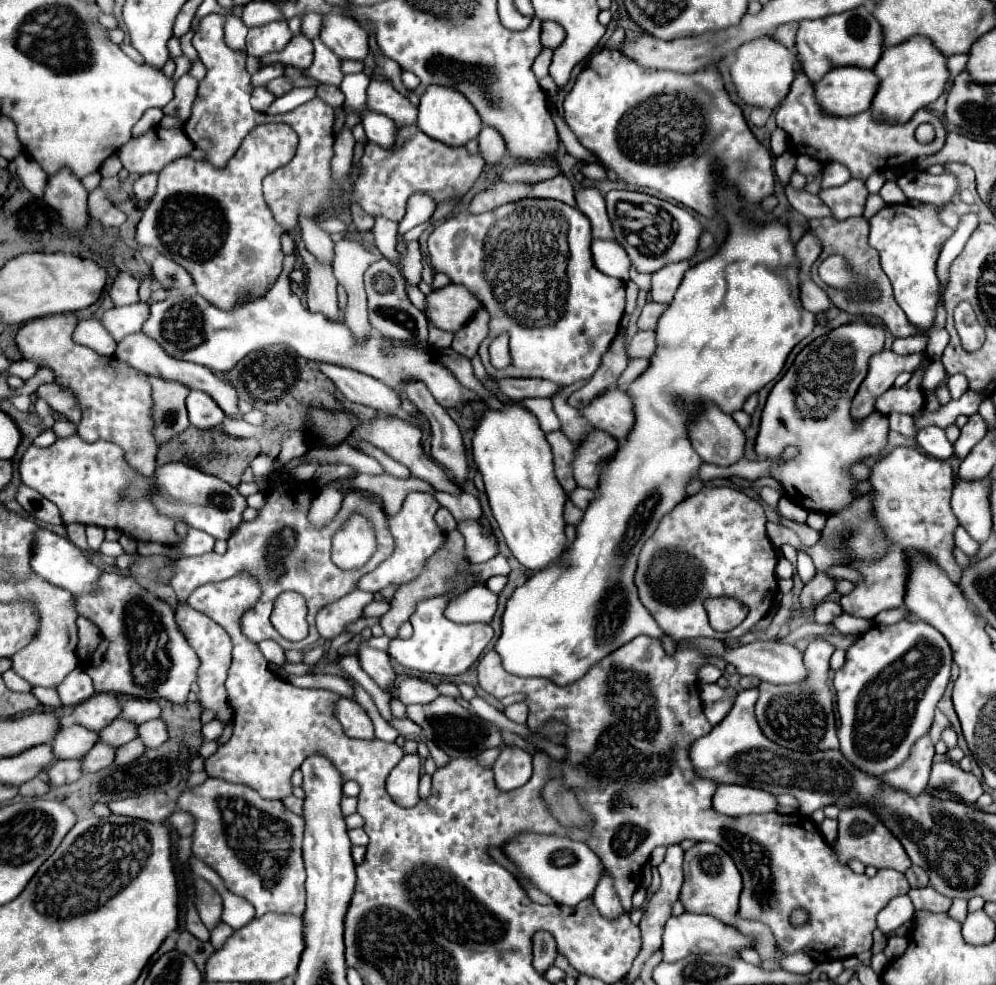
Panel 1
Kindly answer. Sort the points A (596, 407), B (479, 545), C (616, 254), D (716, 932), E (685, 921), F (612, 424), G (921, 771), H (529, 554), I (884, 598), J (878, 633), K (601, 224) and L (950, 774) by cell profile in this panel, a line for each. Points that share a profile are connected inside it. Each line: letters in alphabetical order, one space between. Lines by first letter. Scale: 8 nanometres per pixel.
A F
B
C
D E
G
H
I
J
K
L

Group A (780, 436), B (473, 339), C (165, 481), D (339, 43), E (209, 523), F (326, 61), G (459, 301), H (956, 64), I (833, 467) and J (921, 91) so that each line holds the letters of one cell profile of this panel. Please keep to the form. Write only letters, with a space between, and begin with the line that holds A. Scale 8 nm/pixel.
A I
B
C E
D
F
G
H
J

